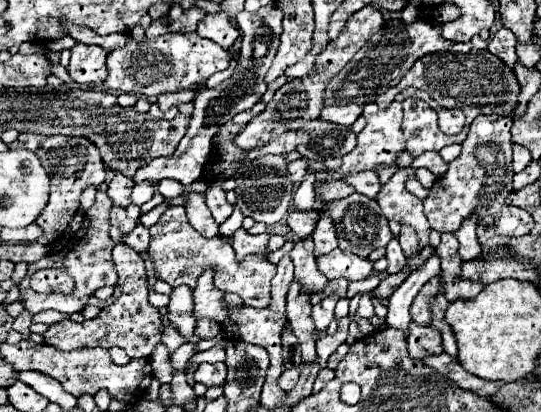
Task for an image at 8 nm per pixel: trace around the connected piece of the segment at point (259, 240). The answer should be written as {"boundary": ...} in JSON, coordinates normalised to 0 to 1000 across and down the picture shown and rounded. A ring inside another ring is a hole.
{"boundary":[[[442,553],[429,578],[429,600],[436,609],[436,624],[440,633],[447,633],[458,614],[481,614],[481,619],[495,619],[492,609],[492,595],[495,595],[495,580],[499,570],[495,566],[484,566],[484,570],[462,570],[451,553]]]}

